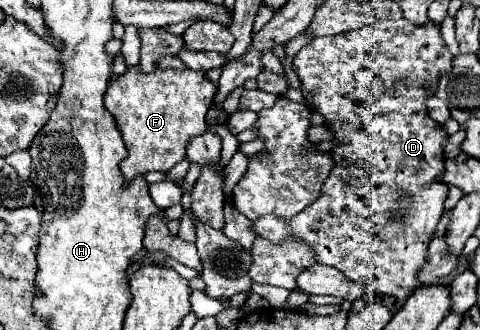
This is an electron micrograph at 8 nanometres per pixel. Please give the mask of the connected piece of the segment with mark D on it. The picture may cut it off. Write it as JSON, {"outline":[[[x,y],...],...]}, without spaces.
{"outline":[[[407,19],[379,21],[375,25],[367,25],[367,27],[361,27],[361,29],[355,29],[355,31],[347,31],[347,33],[339,33],[339,35],[327,35],[327,37],[315,37],[309,45],[305,45],[293,57],[292,68],[299,81],[301,81],[301,93],[303,93],[309,109],[323,115],[323,119],[325,119],[323,127],[327,127],[333,133],[335,147],[331,149],[331,159],[335,161],[335,167],[331,169],[331,173],[329,173],[329,177],[323,185],[323,193],[317,197],[317,201],[313,201],[313,205],[303,209],[297,217],[293,217],[291,221],[283,221],[283,219],[277,219],[277,217],[261,217],[253,225],[257,235],[267,237],[273,243],[279,243],[283,237],[287,237],[291,233],[297,235],[299,239],[307,241],[315,249],[317,263],[339,269],[349,281],[367,285],[369,289],[373,289],[376,295],[395,297],[399,301],[407,301],[407,297],[411,293],[415,293],[415,289],[417,289],[419,269],[423,267],[423,261],[427,261],[427,247],[429,247],[431,237],[435,235],[437,223],[443,215],[443,203],[445,203],[447,193],[449,193],[449,187],[439,181],[439,177],[443,175],[443,165],[445,165],[443,147],[445,147],[449,135],[447,135],[447,131],[443,129],[441,123],[437,123],[429,117],[429,111],[427,111],[427,99],[435,95],[435,85],[439,83],[439,77],[443,73],[447,73],[451,69],[451,63],[453,63],[453,55],[451,55],[449,47],[445,45],[439,29],[441,27],[435,25],[433,21],[427,21],[427,25],[415,25]]]}

